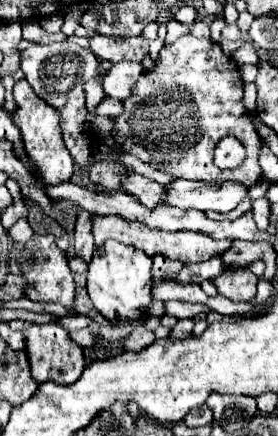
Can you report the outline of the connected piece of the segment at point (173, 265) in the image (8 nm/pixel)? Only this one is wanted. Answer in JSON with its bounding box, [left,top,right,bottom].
[151,256,183,282]

